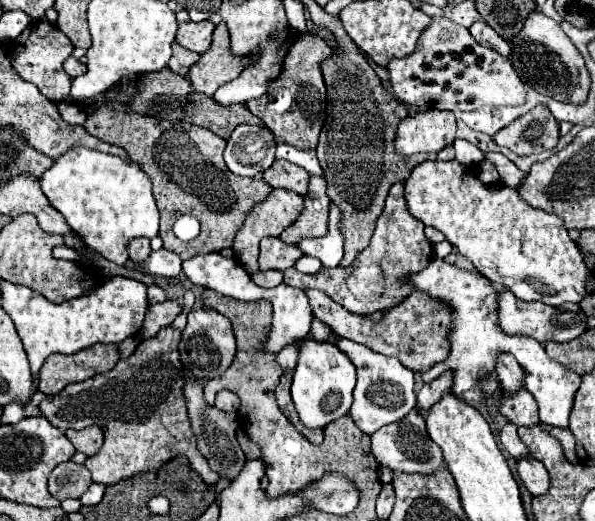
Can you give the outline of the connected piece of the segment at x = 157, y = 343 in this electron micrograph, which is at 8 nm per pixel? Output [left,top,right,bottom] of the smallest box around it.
[41,325,219,485]

